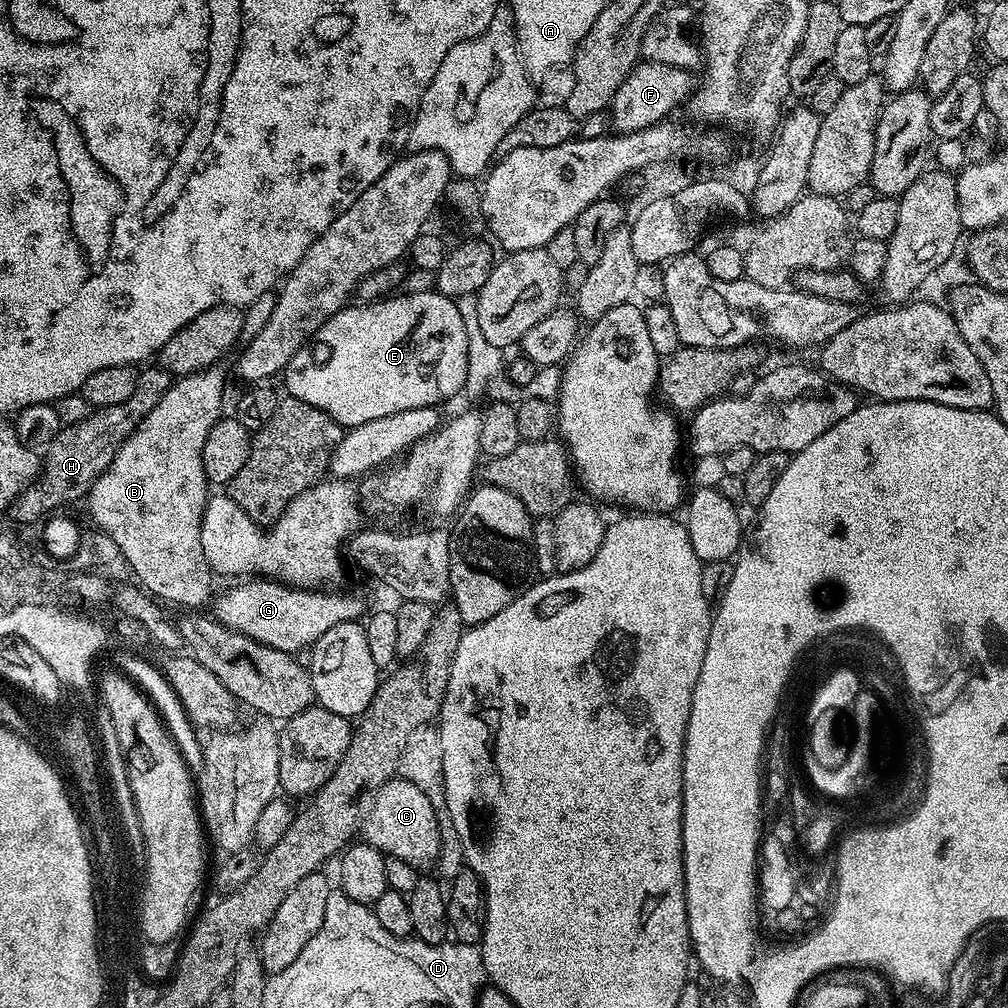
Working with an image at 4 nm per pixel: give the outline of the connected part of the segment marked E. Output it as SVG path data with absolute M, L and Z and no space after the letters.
M435 290L431 292L410 292L407 294L392 294L371 302L356 302L346 306L338 314L334 314L320 329L290 358L288 367L282 373L284 384L288 387L287 395L293 400L301 400L334 418L345 429L358 426L362 422L374 422L374 418L386 418L386 414L399 414L402 410L418 410L418 406L436 408L443 400L451 396L461 395L466 382L468 369L468 330L469 325L464 324L464 316L455 299L444 296Z

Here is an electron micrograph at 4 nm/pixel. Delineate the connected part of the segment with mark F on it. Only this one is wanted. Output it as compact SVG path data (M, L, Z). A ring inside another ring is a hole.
M641 59L626 74L626 82L618 86L610 105L612 128L617 133L637 132L649 128L651 124L667 121L676 107L687 105L693 91L693 73L686 68L666 66L662 62L650 62Z

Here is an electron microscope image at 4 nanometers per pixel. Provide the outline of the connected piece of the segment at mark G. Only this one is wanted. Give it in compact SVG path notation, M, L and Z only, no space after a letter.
M252 578L237 584L240 584L237 588L228 588L220 597L215 597L215 619L274 650L295 654L303 648L311 648L330 626L359 621L365 615L363 602L352 592L343 596L340 592L328 592L332 590L294 588L271 578Z

